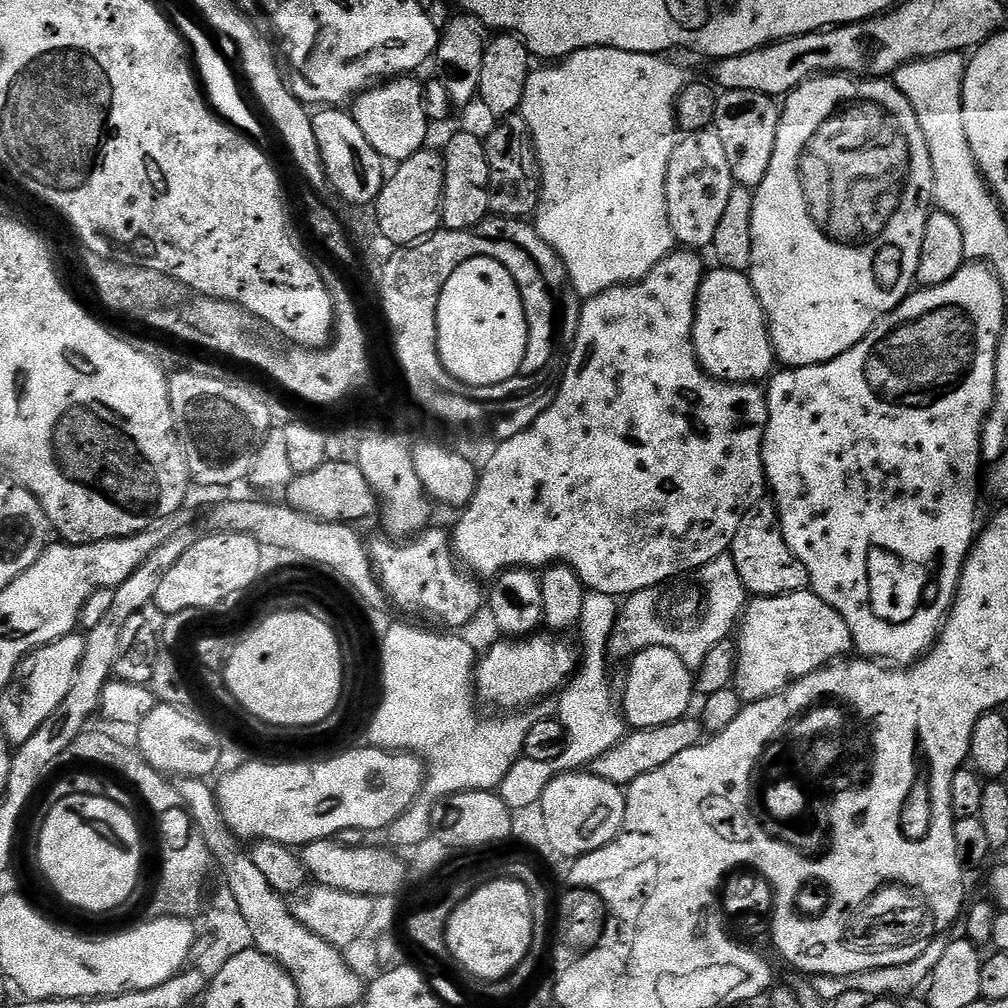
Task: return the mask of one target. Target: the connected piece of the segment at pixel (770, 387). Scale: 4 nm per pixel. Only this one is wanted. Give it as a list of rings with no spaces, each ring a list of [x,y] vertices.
[[[983,262],[965,263],[964,267],[958,270],[958,274],[954,274],[954,278],[950,278],[950,282],[942,282],[942,286],[920,288],[913,291],[890,315],[881,318],[872,327],[870,334],[866,334],[866,338],[862,338],[862,342],[858,342],[853,348],[846,350],[846,354],[842,354],[825,364],[815,364],[809,368],[785,367],[780,370],[784,372],[777,371],[767,381],[768,425],[764,431],[764,474],[767,487],[770,489],[771,499],[776,505],[776,513],[780,515],[780,525],[782,526],[782,534],[786,538],[786,546],[790,546],[790,550],[794,550],[798,562],[802,562],[802,566],[806,566],[811,591],[815,592],[818,598],[822,598],[822,602],[826,602],[844,619],[852,635],[855,651],[861,657],[871,658],[876,662],[887,662],[892,666],[911,666],[915,664],[936,643],[938,633],[948,615],[948,609],[951,608],[952,602],[956,598],[956,588],[960,585],[960,575],[964,569],[964,563],[969,552],[972,551],[972,545],[978,535],[978,524],[976,528],[976,483],[979,480],[981,483],[982,480],[982,472],[980,476],[980,463],[982,463],[980,435],[984,429],[986,418],[992,413],[992,405],[996,402],[996,351],[1000,345],[1000,336],[1006,330],[1004,300],[1006,300],[1006,293],[1002,290],[1000,280],[987,264]]]

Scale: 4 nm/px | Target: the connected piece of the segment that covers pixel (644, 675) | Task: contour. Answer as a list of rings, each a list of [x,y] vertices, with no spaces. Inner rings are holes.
[[[662,646],[644,648],[635,653],[627,665],[626,694],[622,697],[622,712],[633,729],[653,728],[666,722],[683,720],[689,715],[694,693],[694,672],[674,654]]]

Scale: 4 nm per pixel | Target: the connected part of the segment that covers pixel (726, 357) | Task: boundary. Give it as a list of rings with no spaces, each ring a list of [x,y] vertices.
[[[713,267],[705,275],[696,295],[692,345],[696,361],[715,380],[756,384],[773,375],[774,353],[772,339],[768,336],[768,320],[751,279],[745,273]]]

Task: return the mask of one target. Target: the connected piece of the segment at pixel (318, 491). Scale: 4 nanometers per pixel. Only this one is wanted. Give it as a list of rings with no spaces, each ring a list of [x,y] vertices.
[[[347,459],[329,460],[318,470],[305,476],[296,476],[286,489],[287,503],[295,511],[320,520],[323,524],[355,525],[355,520],[364,520],[378,508],[376,495],[366,482],[362,470]]]

